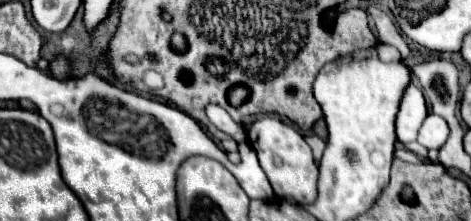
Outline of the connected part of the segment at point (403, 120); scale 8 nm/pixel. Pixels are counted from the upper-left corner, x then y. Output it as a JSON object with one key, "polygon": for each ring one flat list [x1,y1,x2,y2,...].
{"polygon":[[410,84,404,92,404,98,400,102,400,112,398,112,398,118,396,118,398,140,402,144,414,142,426,116,428,116,428,108,426,108,424,96,414,84]]}

